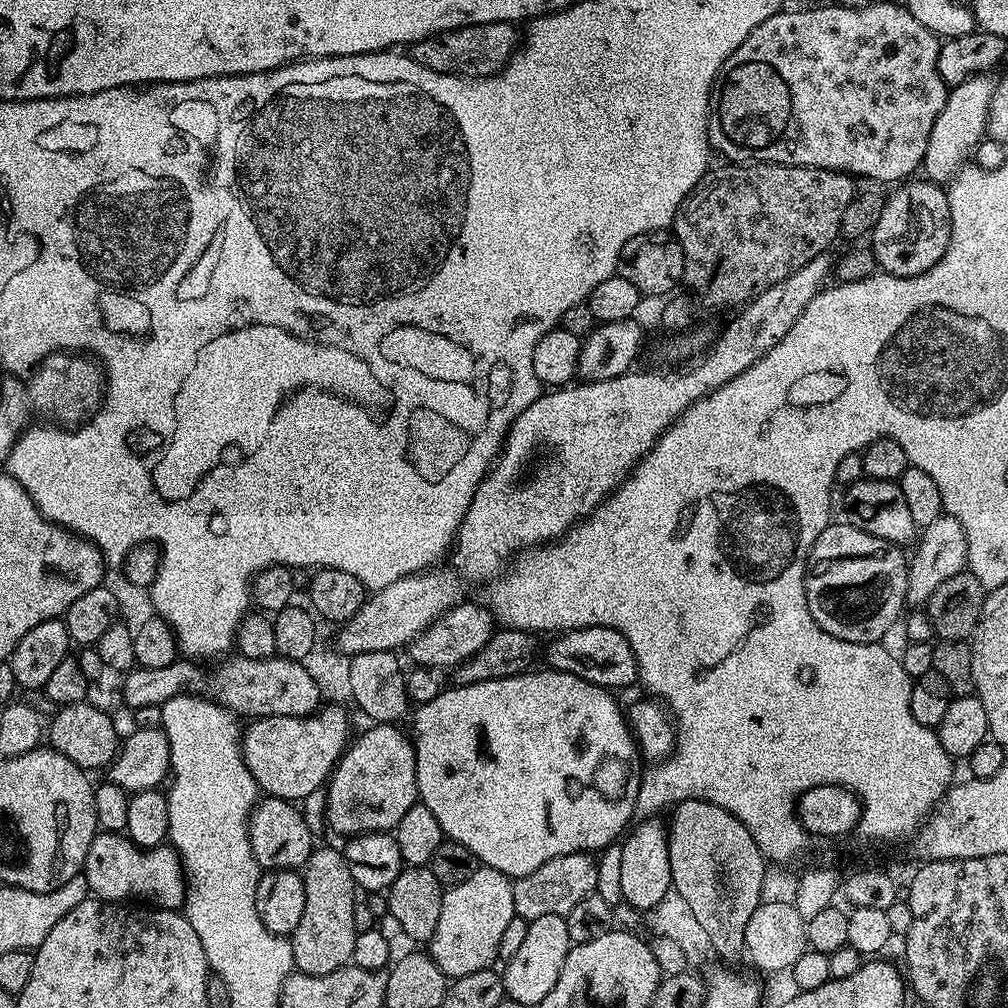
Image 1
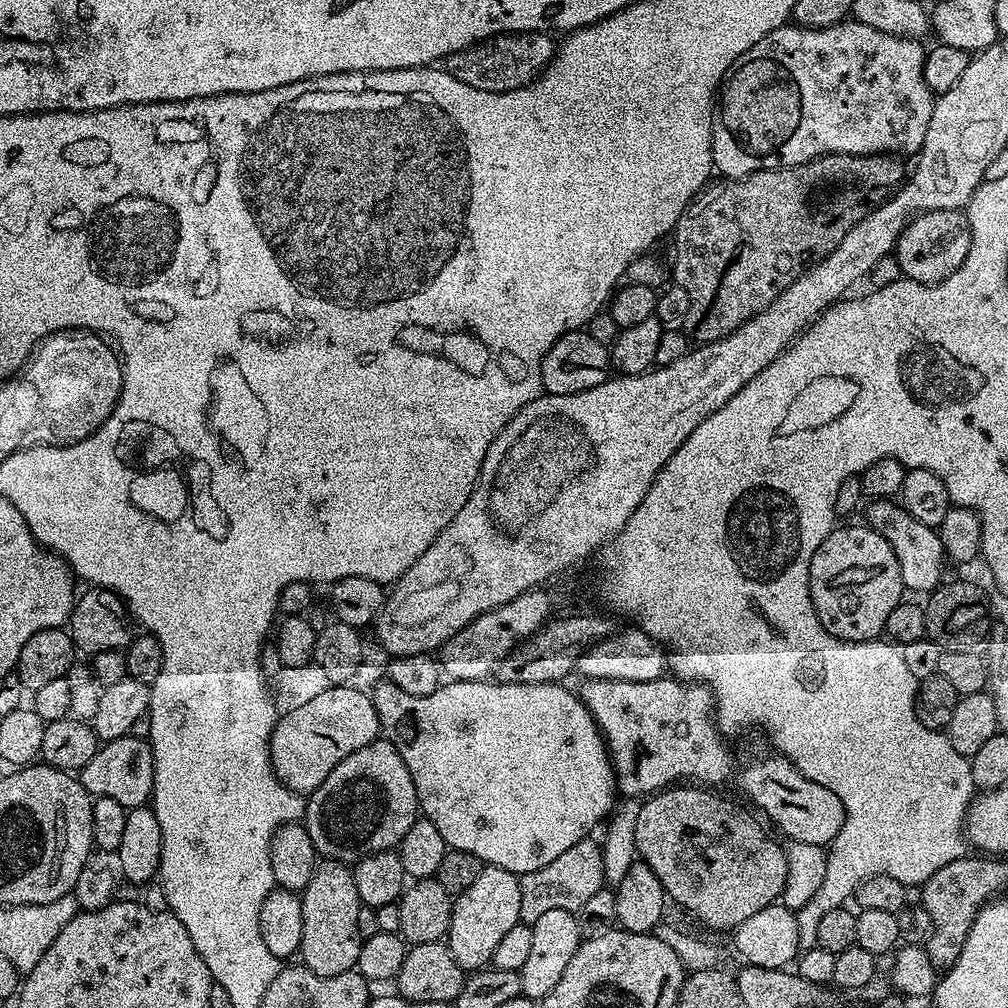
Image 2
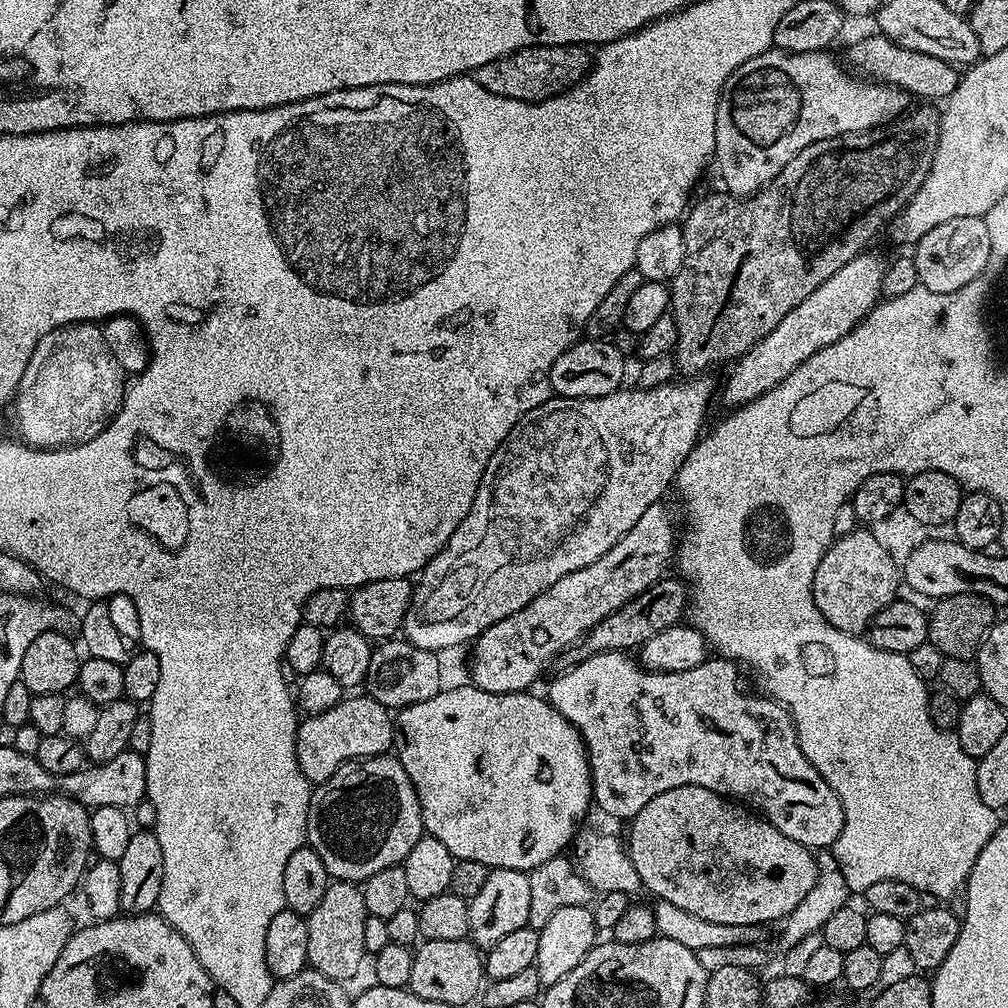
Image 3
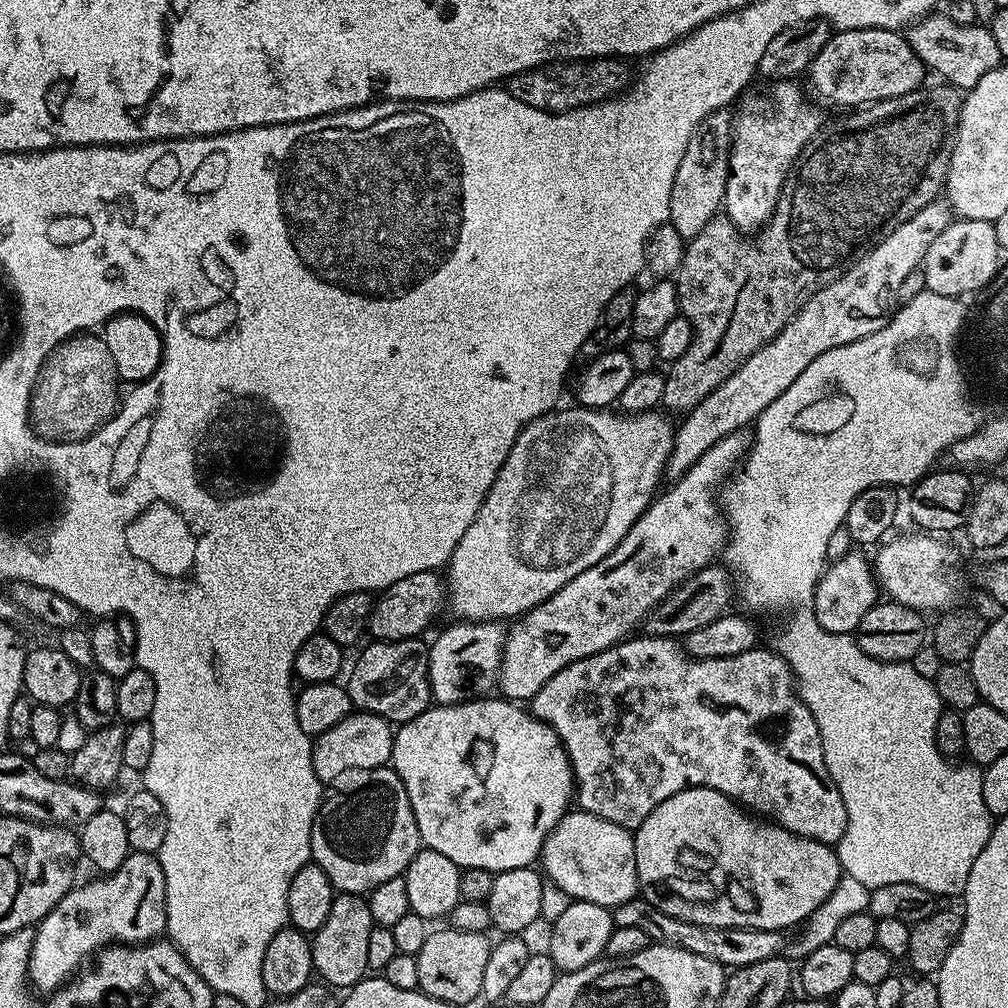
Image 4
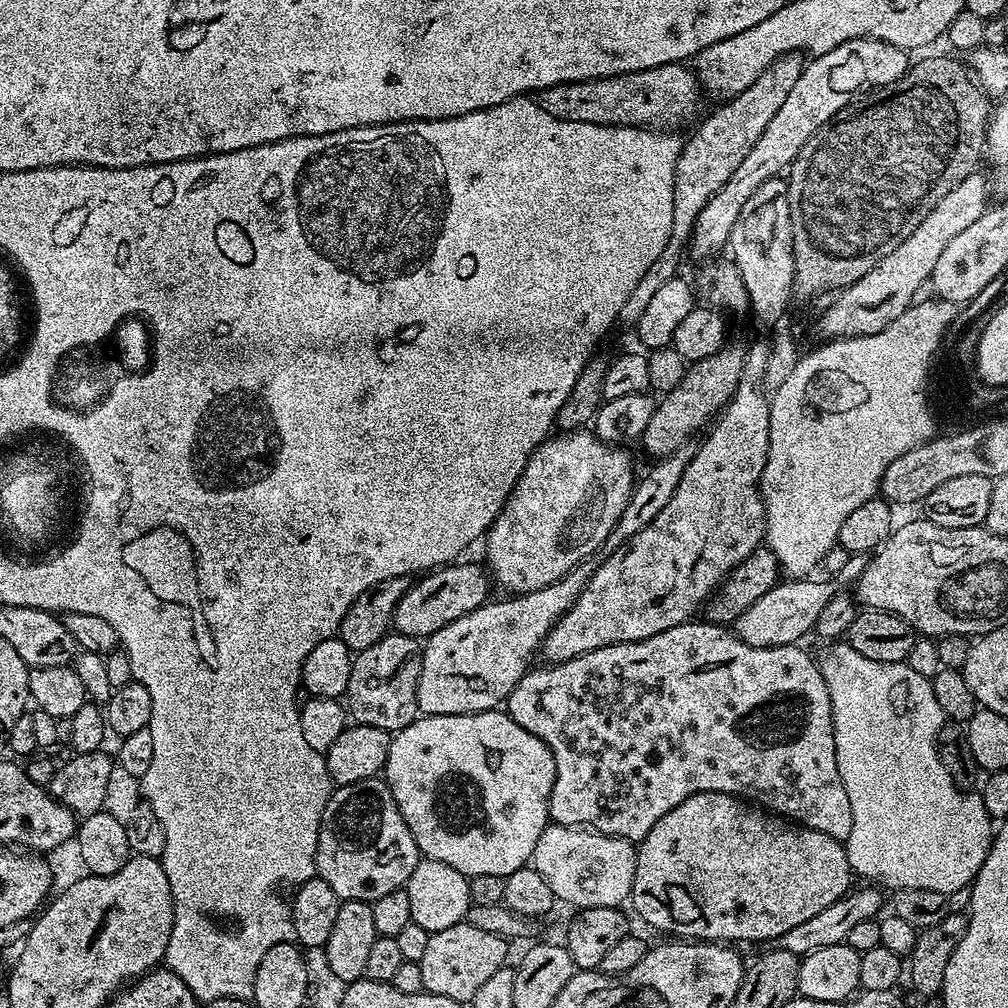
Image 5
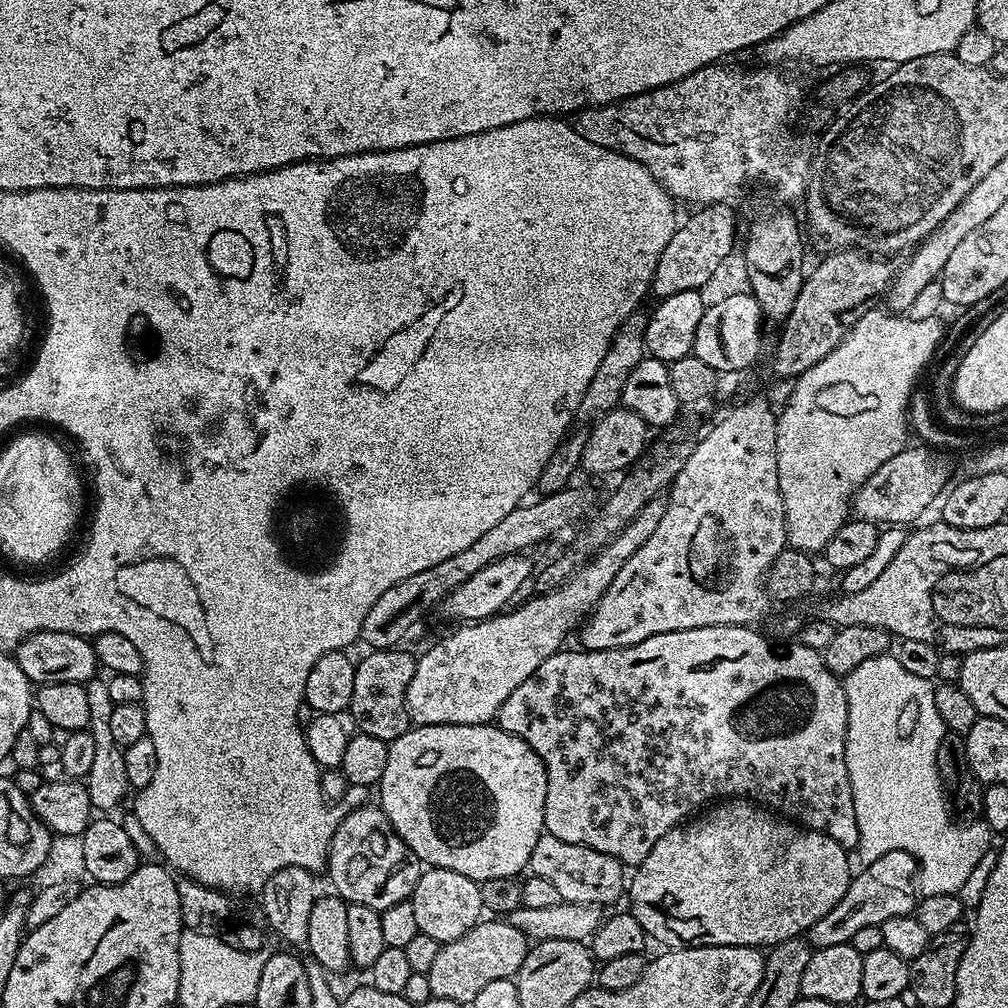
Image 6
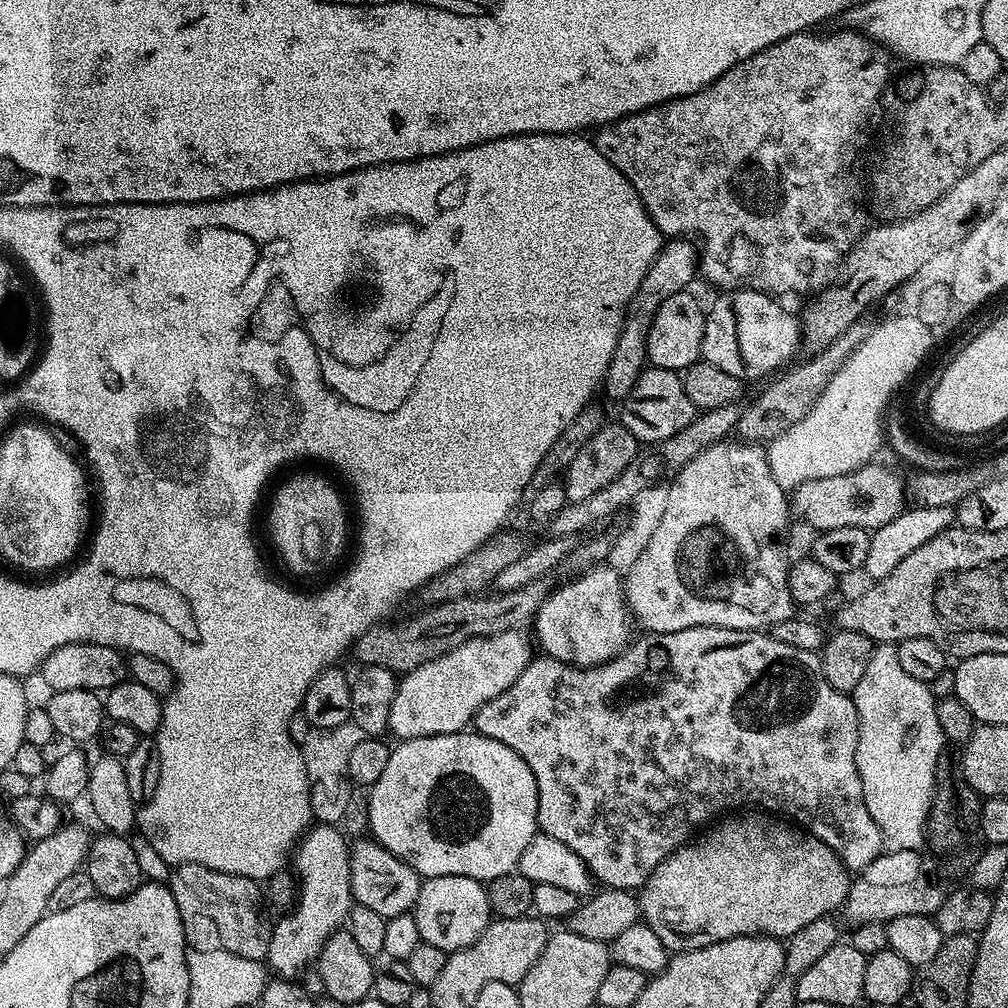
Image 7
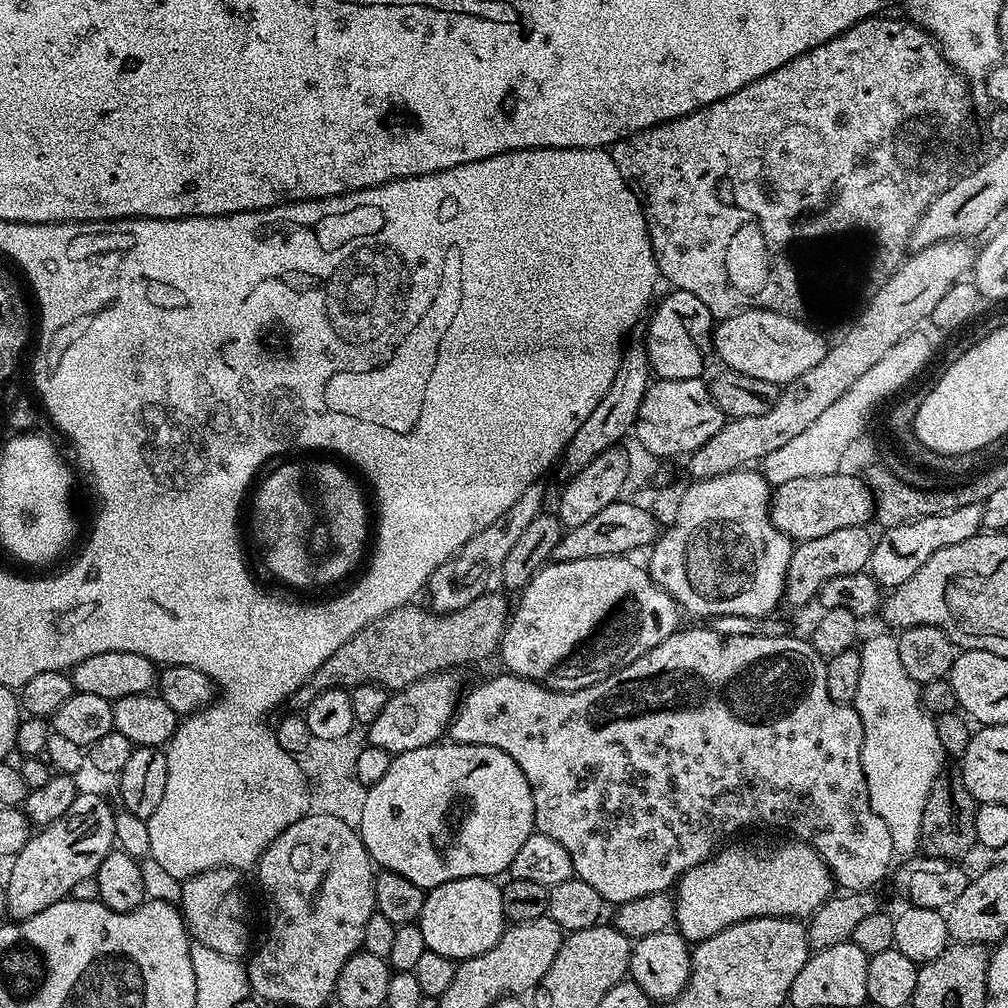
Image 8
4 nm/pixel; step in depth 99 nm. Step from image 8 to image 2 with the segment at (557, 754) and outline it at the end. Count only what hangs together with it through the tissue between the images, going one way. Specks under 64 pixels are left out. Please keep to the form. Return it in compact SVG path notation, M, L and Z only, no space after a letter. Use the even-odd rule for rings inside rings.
M661 678L654 682L622 682L621 680L584 680L578 688L580 700L590 710L594 722L600 728L600 735L608 746L608 756L612 760L612 771L616 773L616 787L619 795L624 798L647 798L657 792L663 792L669 786L679 785L681 782L695 782L700 786L720 786L732 776L732 756L728 753L729 741L725 739L716 726L714 715L714 697L712 689L695 682L685 682L679 678ZM771 755L760 756L741 770L741 790L789 836L789 841L828 846L842 829L844 820L844 807L838 794L826 790L826 786L818 786L818 782L810 782L784 756Z

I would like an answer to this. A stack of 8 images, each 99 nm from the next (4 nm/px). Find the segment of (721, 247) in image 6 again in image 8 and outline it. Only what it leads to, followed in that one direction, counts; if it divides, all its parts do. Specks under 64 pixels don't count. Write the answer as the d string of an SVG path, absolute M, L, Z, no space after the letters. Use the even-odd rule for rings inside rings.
M629 339L624 345L624 351L620 354L618 370L614 370L614 382L610 382L610 390L594 406L590 418L578 426L578 434L570 438L570 442L564 447L564 454L558 461L561 481L567 482L588 466L590 462L603 451L617 447L635 429L638 418L638 406L642 406L642 398L646 394L650 383L652 367L648 361L648 345L643 339Z

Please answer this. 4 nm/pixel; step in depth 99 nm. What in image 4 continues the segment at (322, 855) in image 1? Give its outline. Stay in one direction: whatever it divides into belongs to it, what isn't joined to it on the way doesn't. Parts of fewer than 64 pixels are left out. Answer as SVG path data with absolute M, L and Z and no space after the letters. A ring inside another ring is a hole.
M341 892L333 895L330 915L311 937L312 967L315 975L321 976L319 979L325 985L331 986L333 989L347 990L369 975L366 954L372 927L374 925L370 906L363 895L355 892Z

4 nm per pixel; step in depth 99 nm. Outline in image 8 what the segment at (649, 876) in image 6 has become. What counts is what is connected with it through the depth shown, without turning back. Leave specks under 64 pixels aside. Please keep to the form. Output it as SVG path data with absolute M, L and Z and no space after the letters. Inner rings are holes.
M784 838L781 844L736 844L721 847L715 856L686 870L674 888L676 902L675 927L689 942L699 942L734 926L743 920L759 916L790 916L807 918L818 911L833 895L832 871L809 844L795 838Z

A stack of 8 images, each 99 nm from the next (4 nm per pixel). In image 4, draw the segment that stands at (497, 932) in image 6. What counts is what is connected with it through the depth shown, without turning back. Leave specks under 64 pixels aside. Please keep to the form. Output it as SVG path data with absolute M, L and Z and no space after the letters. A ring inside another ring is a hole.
M444 926L441 932L429 931L422 950L415 957L418 962L419 991L430 998L450 1002L453 1006L477 999L482 990L482 974L486 971L486 962L493 946L493 941L487 938L483 932L467 933L464 929L451 926Z

